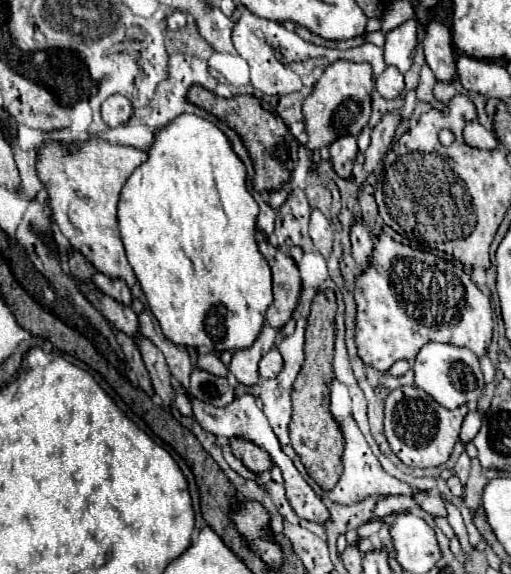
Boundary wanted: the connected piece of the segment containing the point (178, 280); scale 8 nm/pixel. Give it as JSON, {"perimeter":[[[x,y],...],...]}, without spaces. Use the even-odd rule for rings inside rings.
{"perimeter":[[[180,115],[168,127],[164,127],[154,135],[152,147],[148,149],[148,161],[142,163],[122,187],[120,203],[118,203],[118,223],[120,223],[120,235],[126,249],[128,263],[134,269],[134,275],[146,295],[150,311],[158,319],[160,329],[168,341],[172,341],[174,345],[190,345],[190,347],[206,349],[214,355],[222,355],[224,351],[236,353],[236,351],[248,349],[258,339],[266,323],[266,311],[272,305],[272,277],[270,277],[270,267],[266,265],[266,259],[258,253],[258,245],[254,239],[256,217],[258,217],[258,203],[246,189],[244,163],[234,155],[226,135],[214,123],[196,115]]]}

